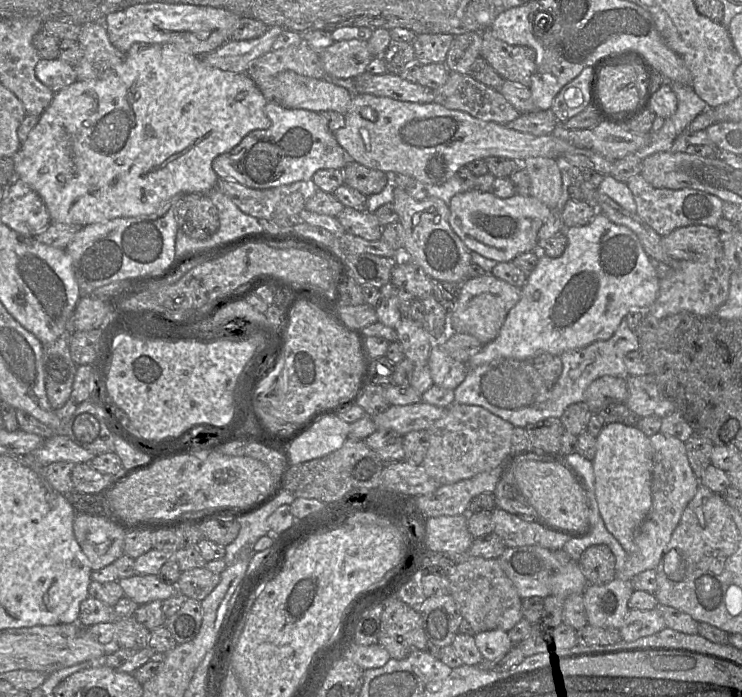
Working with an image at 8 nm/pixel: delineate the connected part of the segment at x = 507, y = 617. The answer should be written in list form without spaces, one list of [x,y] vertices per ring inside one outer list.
[[[461,557],[448,575],[450,594],[456,601],[461,615],[475,633],[488,630],[508,632],[522,618],[522,599],[512,581],[499,565],[498,559]]]

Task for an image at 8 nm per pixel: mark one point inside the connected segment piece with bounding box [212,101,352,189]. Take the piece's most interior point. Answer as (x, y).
(298, 143)

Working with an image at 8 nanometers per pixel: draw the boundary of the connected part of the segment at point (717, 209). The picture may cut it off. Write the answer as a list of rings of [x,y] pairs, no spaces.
[[[641,174],[632,176],[627,185],[636,204],[636,214],[661,237],[679,227],[691,225],[715,227],[722,217],[723,201],[707,192],[692,188],[655,188]]]

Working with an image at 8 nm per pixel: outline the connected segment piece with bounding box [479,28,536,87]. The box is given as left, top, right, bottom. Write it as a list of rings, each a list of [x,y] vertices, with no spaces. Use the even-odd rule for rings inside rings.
[[[489,28],[479,33],[482,37],[481,57],[504,80],[529,87],[536,70],[536,51],[499,40]]]

